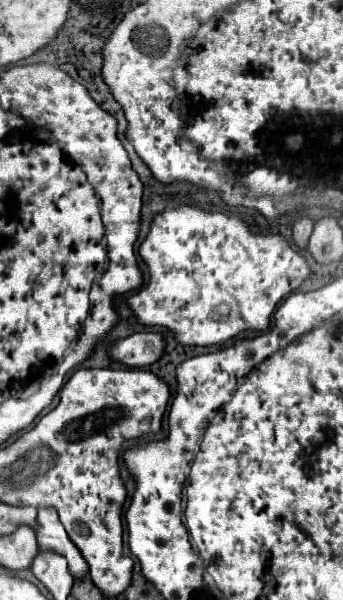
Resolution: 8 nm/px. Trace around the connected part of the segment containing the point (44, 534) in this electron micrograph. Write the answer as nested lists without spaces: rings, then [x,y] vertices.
[[[51,506],[39,508],[37,522],[39,522],[39,528],[35,530],[35,534],[37,534],[39,548],[41,550],[55,550],[57,554],[65,556],[69,562],[69,570],[75,578],[79,578],[79,574],[85,574],[87,562],[81,558],[79,548],[69,540],[55,508],[51,508]]]

